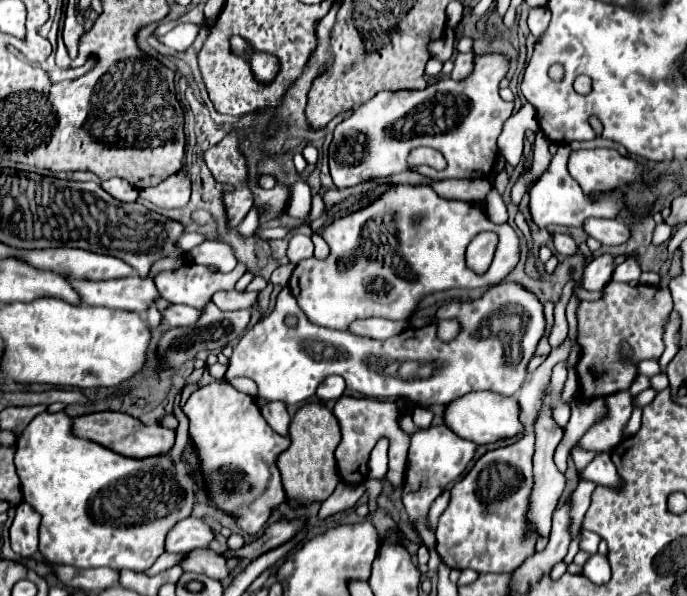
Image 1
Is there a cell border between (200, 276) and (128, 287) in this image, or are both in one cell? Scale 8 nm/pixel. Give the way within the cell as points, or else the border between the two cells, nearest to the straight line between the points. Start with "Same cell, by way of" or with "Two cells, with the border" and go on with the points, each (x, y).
Two cells, with the border (161, 297), (154, 283), (154, 275), (160, 273), (160, 271), (174, 271), (174, 269), (178, 269), (187, 260)

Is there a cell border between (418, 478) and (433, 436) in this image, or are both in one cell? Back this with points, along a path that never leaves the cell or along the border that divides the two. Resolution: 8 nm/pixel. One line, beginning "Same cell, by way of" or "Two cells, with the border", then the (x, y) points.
Same cell, by way of (418, 471)

